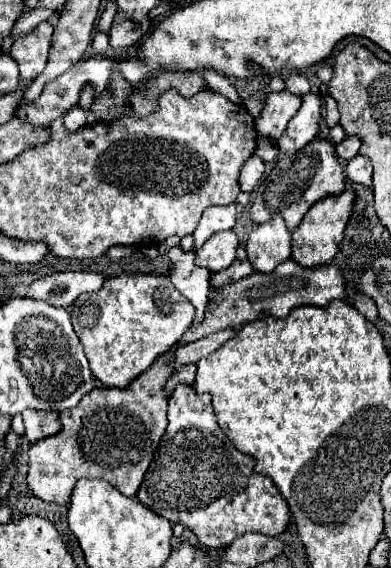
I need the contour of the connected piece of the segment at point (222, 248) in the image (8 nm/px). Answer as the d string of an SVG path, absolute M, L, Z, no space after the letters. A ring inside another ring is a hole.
M233 230L217 232L197 250L195 262L203 268L209 268L211 272L219 272L235 262L237 248L239 248L239 238Z

